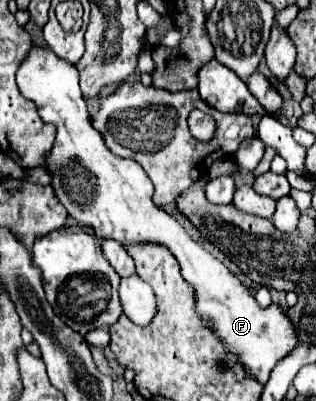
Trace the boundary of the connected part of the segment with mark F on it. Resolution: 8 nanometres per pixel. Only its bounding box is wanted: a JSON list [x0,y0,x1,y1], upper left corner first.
[17,45,299,385]

